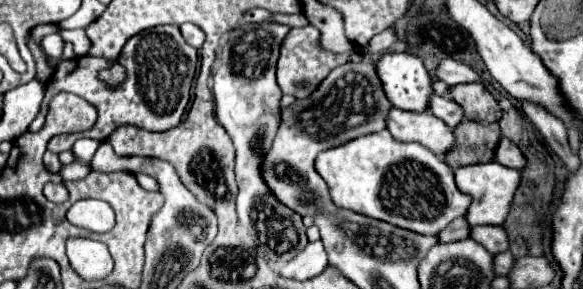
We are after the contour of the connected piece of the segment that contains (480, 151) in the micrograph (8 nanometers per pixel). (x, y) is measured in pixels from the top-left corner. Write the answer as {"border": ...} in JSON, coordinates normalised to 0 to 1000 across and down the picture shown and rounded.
{"border":[[[794,415],[780,443],[784,498],[774,526],[763,533],[763,561],[780,588],[804,567],[842,561],[849,547],[849,519],[859,484],[856,429],[822,429]]]}

